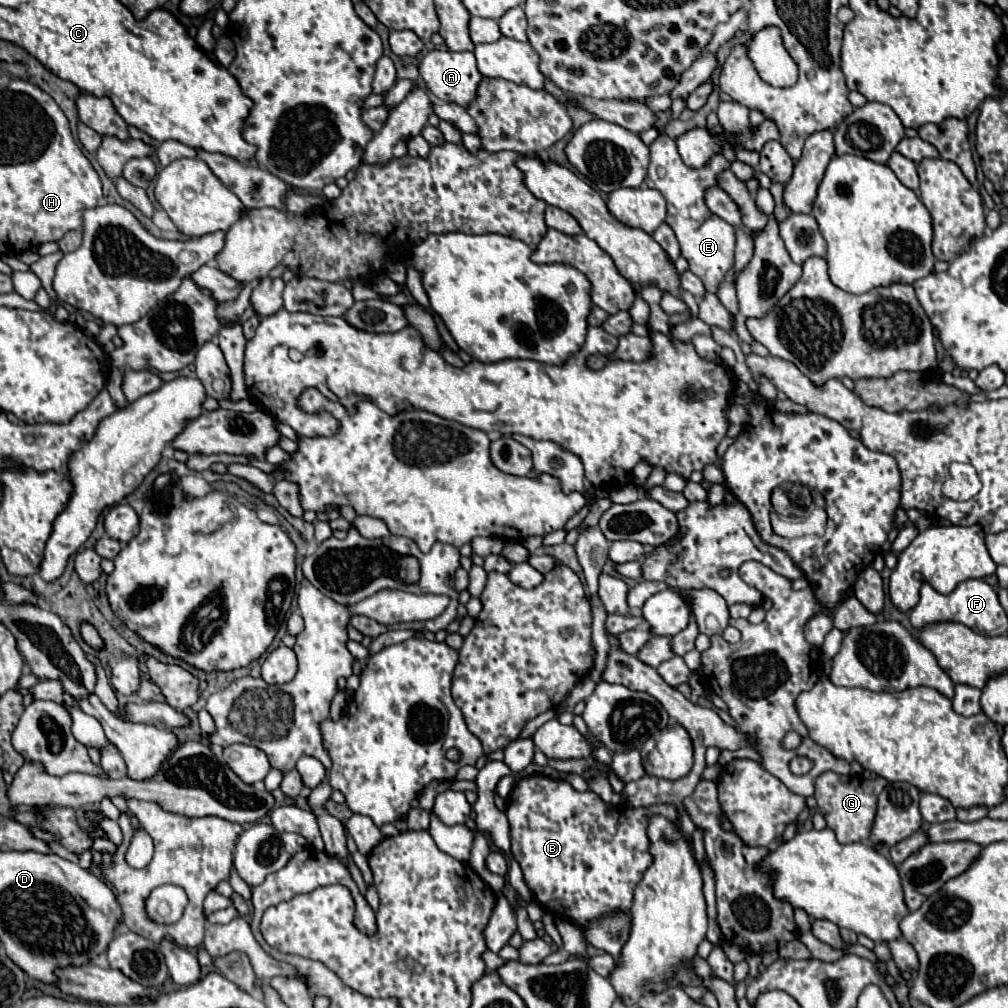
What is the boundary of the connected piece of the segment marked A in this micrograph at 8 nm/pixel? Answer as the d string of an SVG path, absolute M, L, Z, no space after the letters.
M434 48L426 54L426 58L420 60L418 72L430 94L434 94L444 102L454 102L460 106L468 106L474 100L476 88L482 80L482 74L478 72L478 66L476 66L474 52L450 52L450 50Z

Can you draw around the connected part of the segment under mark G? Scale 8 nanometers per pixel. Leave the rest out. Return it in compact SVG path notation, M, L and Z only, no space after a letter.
M824 772L816 778L816 792L814 792L814 798L818 802L818 810L820 814L826 818L826 824L828 828L832 828L836 832L836 838L842 842L842 844L848 844L848 842L866 842L870 838L870 832L872 832L872 826L874 826L874 816L876 816L876 800L878 800L878 794L882 792L882 788L886 786L886 780L882 778L876 778L874 782L872 780L866 780L862 776L840 776L840 774L834 774L834 772Z

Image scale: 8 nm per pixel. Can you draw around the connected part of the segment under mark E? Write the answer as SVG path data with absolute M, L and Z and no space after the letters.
M660 134L654 144L650 144L650 166L644 184L648 188L662 192L662 196L666 198L668 202L666 222L676 232L682 256L688 260L690 270L704 282L708 292L718 290L726 272L734 264L734 244L736 244L734 226L710 214L710 210L704 204L704 192L710 186L716 186L716 176L726 168L730 168L730 162L722 154L714 154L710 166L706 168L700 170L688 168L678 154L676 142L664 134Z

